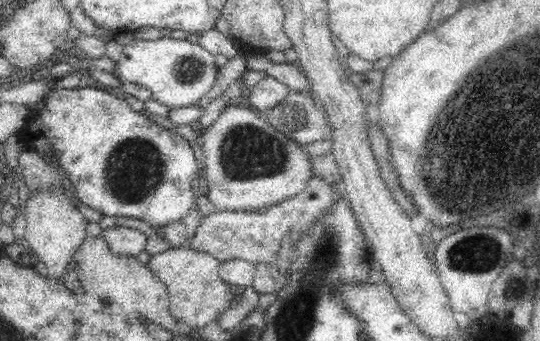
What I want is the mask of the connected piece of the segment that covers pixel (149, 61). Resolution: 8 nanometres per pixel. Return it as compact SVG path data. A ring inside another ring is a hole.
M171 35L159 40L136 38L123 46L115 66L115 76L123 82L132 82L145 87L153 101L171 109L183 109L196 105L216 85L218 68L213 64L213 55L201 44L189 42L183 35Z

